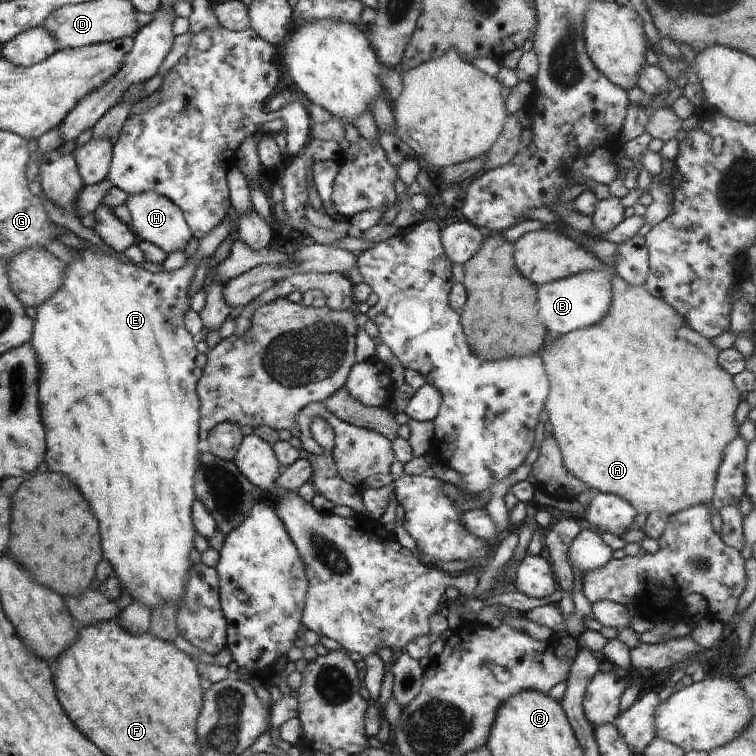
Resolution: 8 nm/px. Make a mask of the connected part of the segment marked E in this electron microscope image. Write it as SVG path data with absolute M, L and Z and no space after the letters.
M232 208L229 214L215 227L214 231L207 233L206 237L199 239L198 250L194 257L187 260L185 266L178 271L170 273L152 273L139 268L136 264L123 264L114 256L106 255L97 248L96 253L82 250L83 257L77 263L67 266L65 281L61 289L41 306L37 307L36 318L33 320L33 339L30 345L38 350L38 364L40 364L40 382L38 384L39 408L42 423L46 430L46 464L49 471L59 473L68 478L74 478L78 486L82 486L82 494L94 502L94 514L100 520L100 534L102 534L102 552L104 558L116 568L117 578L125 588L132 592L157 592L158 598L182 598L185 587L189 582L190 570L193 563L190 554L194 550L194 536L196 534L192 521L192 508L196 500L194 486L195 475L200 465L203 454L198 446L199 421L201 420L200 402L197 396L196 384L201 376L201 369L195 364L198 354L196 340L185 328L184 318L188 310L197 305L188 296L188 287L194 277L197 265L205 258L212 257L220 244L236 230L237 212Z

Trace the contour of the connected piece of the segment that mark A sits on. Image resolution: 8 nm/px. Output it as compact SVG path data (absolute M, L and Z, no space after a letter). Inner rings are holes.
M615 273L610 282L610 292L612 292L610 310L608 314L604 314L601 322L567 334L550 336L546 341L548 350L545 345L542 354L539 354L544 362L549 381L549 396L545 403L544 419L550 421L551 435L561 451L564 467L590 489L624 498L638 513L650 515L657 511L672 516L695 505L707 506L715 494L718 468L726 448L739 434L739 426L734 422L734 413L741 402L741 394L734 386L733 377L720 366L718 361L720 351L715 348L713 342L698 334L696 330L692 330L686 324L686 318L682 318L668 302L662 302L662 298L650 294L645 284L632 286Z

